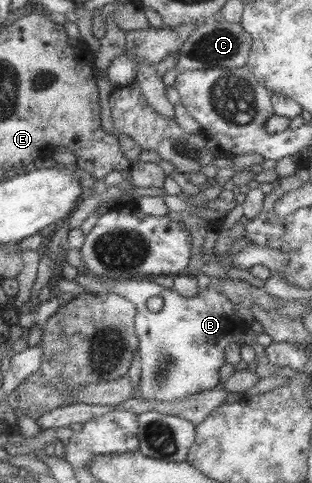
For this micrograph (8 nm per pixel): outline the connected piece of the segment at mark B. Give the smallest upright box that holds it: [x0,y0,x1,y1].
[101,279,250,401]

